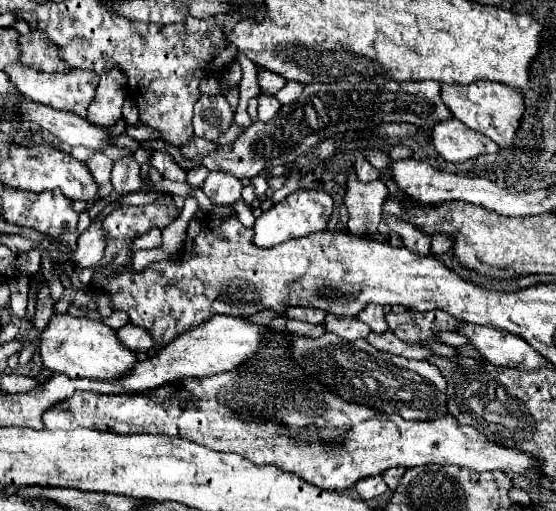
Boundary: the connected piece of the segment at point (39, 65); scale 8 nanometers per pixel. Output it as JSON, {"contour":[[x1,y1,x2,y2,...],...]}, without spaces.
{"contour":[[32,30,26,36,18,38,20,46,20,64,34,68,38,72,70,72,68,62,60,56,60,48,48,38,46,32]]}

